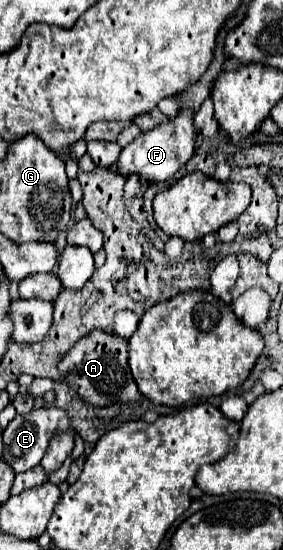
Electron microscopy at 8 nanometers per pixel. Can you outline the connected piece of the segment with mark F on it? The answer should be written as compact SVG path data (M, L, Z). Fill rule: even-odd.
M191 108L179 110L179 114L159 126L155 126L149 132L143 132L137 136L127 148L123 148L117 168L121 174L139 174L141 178L147 178L151 184L153 182L165 182L169 180L181 166L189 162L189 158L195 154L195 140L197 140L197 130L193 122L195 112Z

